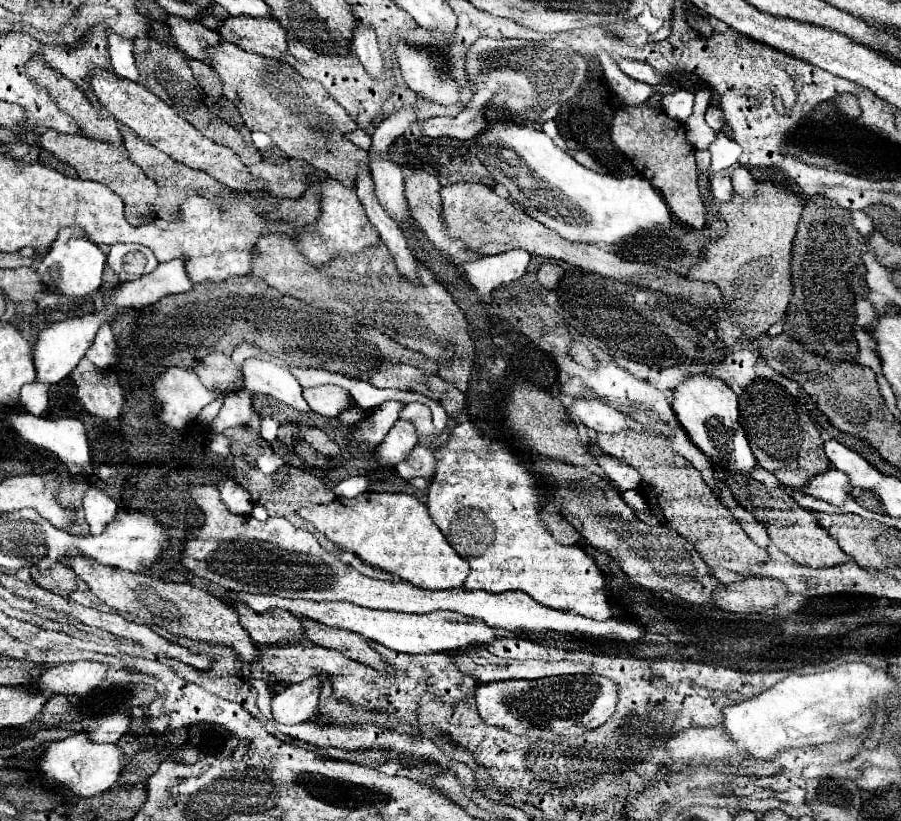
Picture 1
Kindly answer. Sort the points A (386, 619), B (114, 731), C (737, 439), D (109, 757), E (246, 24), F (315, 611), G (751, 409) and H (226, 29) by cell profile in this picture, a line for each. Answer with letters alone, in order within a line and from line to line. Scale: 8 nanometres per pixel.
A F
B
C
D
E H
G

